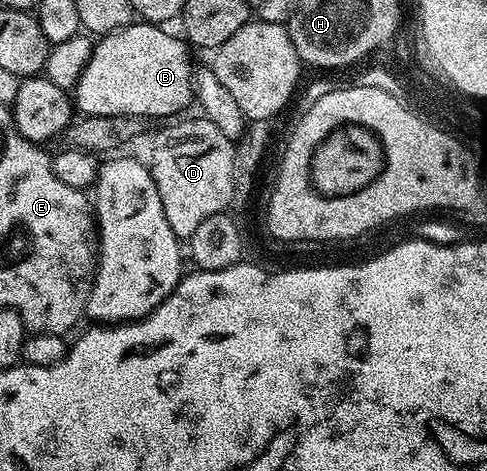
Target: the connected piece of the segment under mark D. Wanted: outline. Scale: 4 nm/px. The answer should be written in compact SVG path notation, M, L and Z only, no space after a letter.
M197 116L191 122L178 122L166 124L162 131L154 138L154 147L150 150L150 158L148 157L148 165L152 180L156 180L156 192L160 192L160 204L164 204L164 216L168 220L168 224L172 228L172 232L179 240L189 240L192 232L196 232L196 228L200 228L203 220L208 220L208 216L216 216L217 214L229 211L233 203L233 158L235 154L235 143L228 140L228 136L224 136L224 132L220 132L220 128L216 128L216 124L209 122L204 116Z

